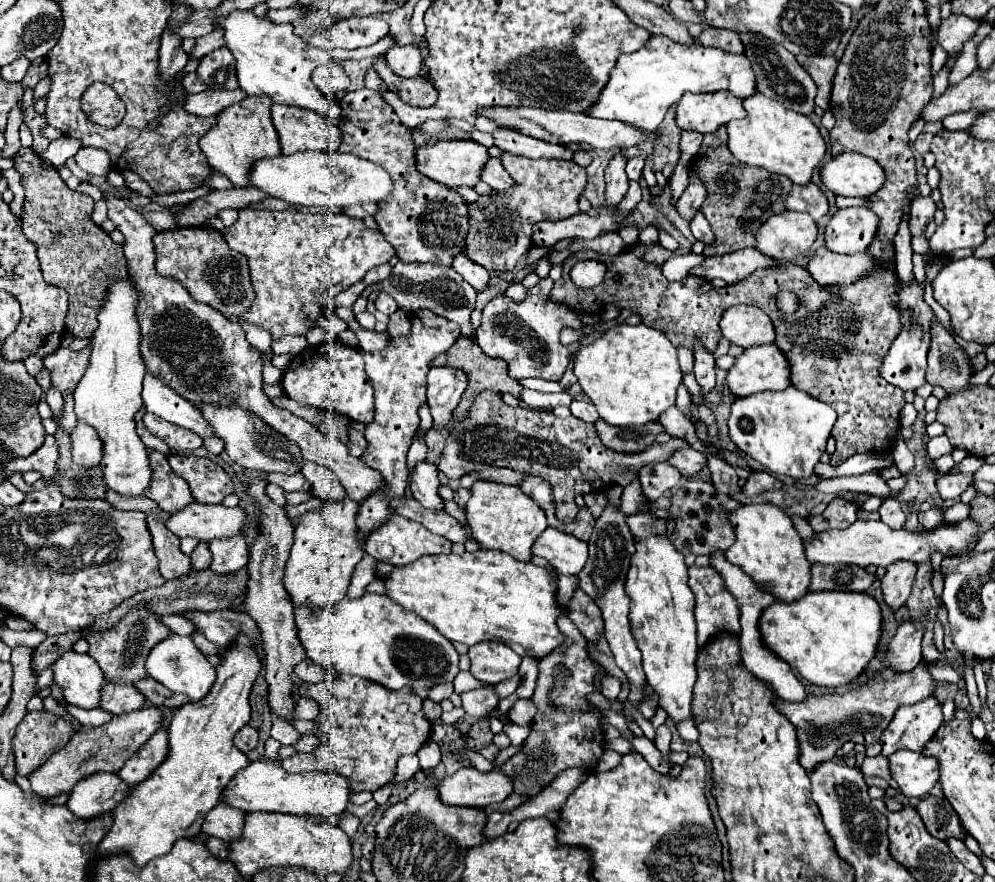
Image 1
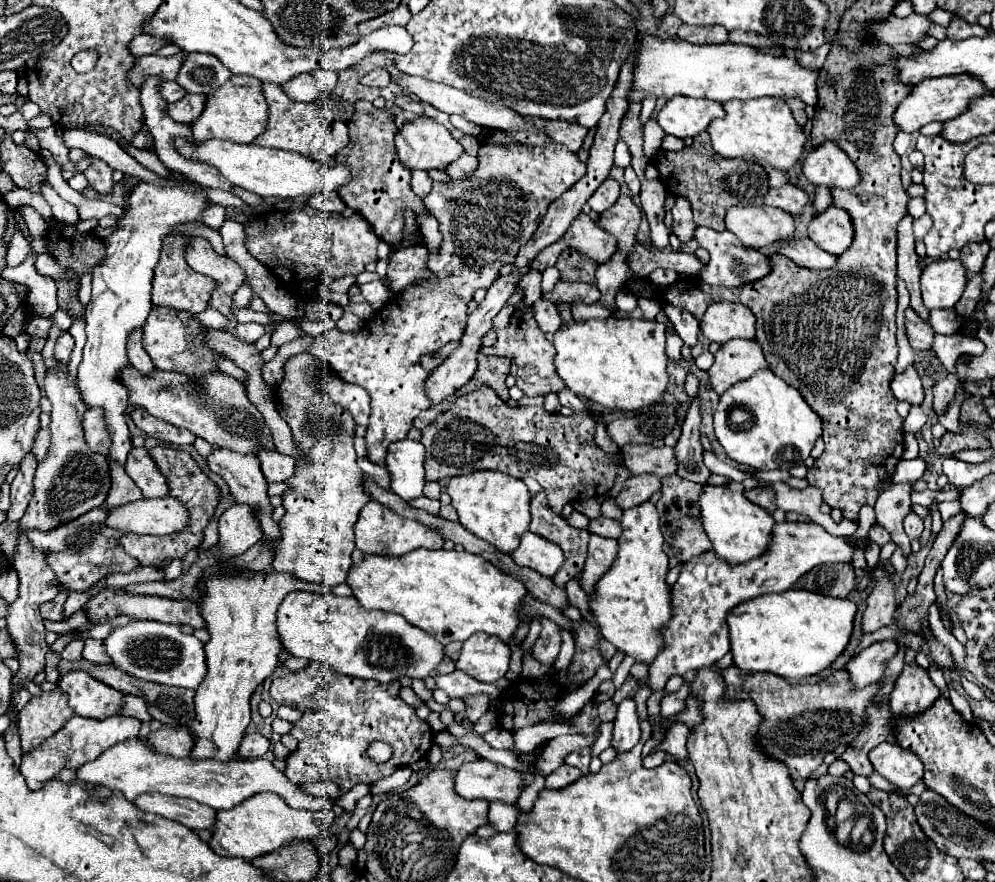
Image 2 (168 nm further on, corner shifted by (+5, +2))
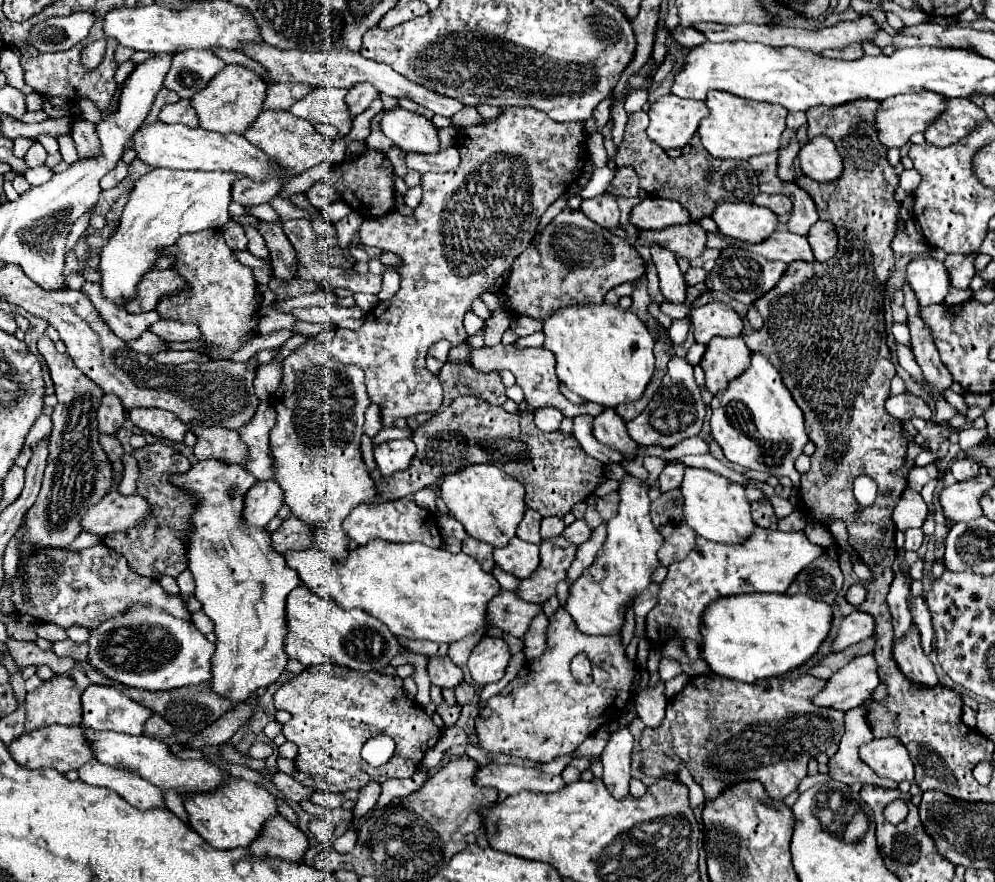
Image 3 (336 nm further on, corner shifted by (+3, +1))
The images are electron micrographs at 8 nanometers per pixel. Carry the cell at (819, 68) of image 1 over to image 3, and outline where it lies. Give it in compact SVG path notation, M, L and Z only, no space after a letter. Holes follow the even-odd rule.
M854 44L854 46L846 46L844 50L824 50L822 56L826 58L832 58L832 60L856 60L860 58L864 52L862 52L862 46Z

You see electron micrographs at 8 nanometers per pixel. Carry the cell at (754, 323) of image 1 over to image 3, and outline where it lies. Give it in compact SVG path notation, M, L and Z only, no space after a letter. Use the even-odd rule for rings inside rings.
M722 302L692 308L690 320L694 326L694 338L700 344L708 344L714 336L740 336L744 330L744 320Z

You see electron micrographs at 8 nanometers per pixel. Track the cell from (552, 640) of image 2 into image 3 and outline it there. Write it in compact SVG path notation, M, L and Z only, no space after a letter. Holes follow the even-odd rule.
M538 614L538 618L532 620L526 636L524 636L524 654L526 656L540 656L542 650L546 650L546 628L548 618L544 614Z

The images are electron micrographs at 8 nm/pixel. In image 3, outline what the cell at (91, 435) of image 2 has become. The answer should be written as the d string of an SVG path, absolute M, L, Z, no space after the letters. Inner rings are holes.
M104 394L98 408L98 432L116 436L116 432L124 424L124 408L122 402L114 394Z

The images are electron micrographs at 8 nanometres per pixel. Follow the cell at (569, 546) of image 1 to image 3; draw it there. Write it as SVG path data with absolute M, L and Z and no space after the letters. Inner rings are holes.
M512 538L508 546L494 550L494 562L500 564L502 570L522 580L530 578L530 574L538 570L538 546L520 538Z

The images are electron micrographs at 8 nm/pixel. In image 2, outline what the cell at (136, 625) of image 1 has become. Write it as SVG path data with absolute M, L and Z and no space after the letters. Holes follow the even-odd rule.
M92 639L86 641L82 657L86 661L92 661L92 663L110 663L108 657L104 657L104 645L100 645L98 641L92 641Z

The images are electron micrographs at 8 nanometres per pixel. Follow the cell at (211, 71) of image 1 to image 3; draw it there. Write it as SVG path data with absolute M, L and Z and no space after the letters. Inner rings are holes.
M184 50L174 54L164 86L174 90L180 98L192 98L200 88L206 88L206 84L224 66L224 60L220 60L214 52Z

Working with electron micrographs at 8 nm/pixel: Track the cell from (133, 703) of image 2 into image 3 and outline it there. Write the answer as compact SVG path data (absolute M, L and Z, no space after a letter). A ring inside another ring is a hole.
M150 714L150 718L144 724L144 734L154 736L154 738L164 738L172 734L172 726L158 714Z

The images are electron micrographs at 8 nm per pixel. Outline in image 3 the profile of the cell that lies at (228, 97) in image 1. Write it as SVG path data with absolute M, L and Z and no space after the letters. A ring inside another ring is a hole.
M180 100L176 104L166 104L158 116L166 124L186 124L186 126L198 126L198 116L194 108L190 106L190 100Z

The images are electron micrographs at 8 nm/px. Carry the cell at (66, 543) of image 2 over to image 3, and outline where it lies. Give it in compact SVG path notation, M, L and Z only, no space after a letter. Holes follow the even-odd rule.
M82 530L82 532L78 534L78 538L76 538L66 550L82 550L82 548L94 546L94 544L98 544L98 542L102 542L102 540L96 538L96 534L86 534L86 530Z

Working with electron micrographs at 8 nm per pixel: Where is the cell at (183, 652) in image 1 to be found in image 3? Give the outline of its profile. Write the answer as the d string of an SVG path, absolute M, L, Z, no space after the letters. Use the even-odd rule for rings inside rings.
M134 606L122 616L106 620L92 630L88 644L88 662L104 676L130 688L170 690L210 680L210 658L214 654L214 644L210 644L192 622L180 622L180 618L152 606Z

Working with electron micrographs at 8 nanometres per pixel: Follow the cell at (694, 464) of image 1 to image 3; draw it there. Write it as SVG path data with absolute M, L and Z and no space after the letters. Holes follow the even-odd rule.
M606 408L600 416L594 418L594 436L602 444L622 452L624 460L630 462L636 458L634 452L636 452L638 444L628 436L626 422L622 422L622 418L618 418L618 414L614 414L614 408Z

